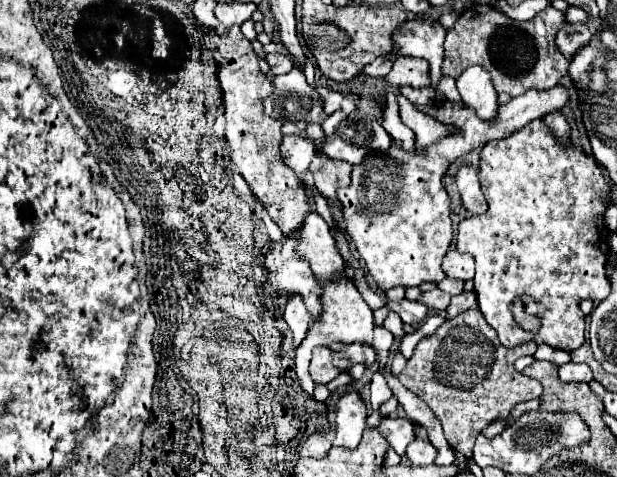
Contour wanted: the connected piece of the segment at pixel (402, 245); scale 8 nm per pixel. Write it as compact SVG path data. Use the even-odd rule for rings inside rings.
M554 86L550 90L530 90L524 92L518 98L512 98L508 104L502 104L498 108L498 114L494 120L480 120L476 112L458 102L432 102L430 106L416 106L420 112L436 118L442 124L448 124L456 128L456 132L420 148L414 144L412 152L406 152L400 142L394 142L388 150L374 150L370 152L358 166L352 168L352 184L348 188L338 188L336 198L342 204L344 214L344 226L346 234L354 242L360 258L364 260L368 272L372 274L374 282L380 290L390 290L394 286L420 286L424 282L440 282L446 278L442 270L442 260L450 248L452 242L452 220L450 220L450 198L442 186L442 176L446 174L448 166L456 162L460 156L466 156L470 150L476 150L492 140L508 138L510 134L522 130L528 122L546 116L548 112L558 112L568 102L568 92L562 86Z

